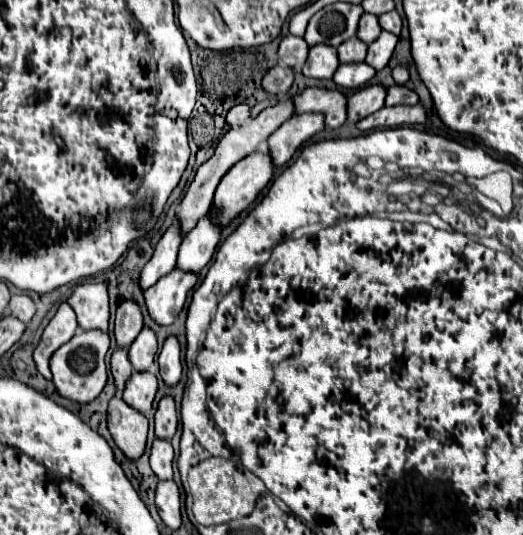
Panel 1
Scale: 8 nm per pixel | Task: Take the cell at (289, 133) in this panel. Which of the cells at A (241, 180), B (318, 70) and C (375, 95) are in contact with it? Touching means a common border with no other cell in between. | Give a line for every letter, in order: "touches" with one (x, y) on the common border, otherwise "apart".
A: touches (270, 158)
B: apart
C: apart

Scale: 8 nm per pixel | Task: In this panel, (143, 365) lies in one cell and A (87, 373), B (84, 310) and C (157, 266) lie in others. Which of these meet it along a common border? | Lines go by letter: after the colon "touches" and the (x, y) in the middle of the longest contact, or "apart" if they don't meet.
A: apart
B: apart
C: apart

